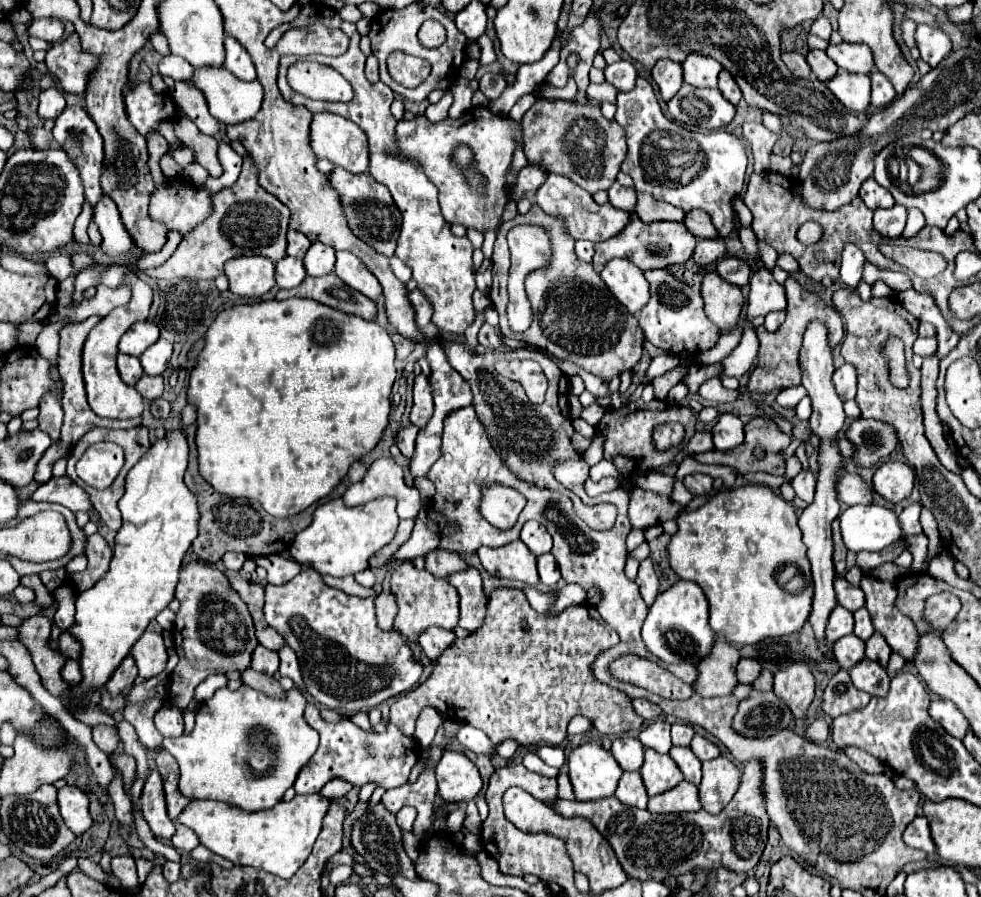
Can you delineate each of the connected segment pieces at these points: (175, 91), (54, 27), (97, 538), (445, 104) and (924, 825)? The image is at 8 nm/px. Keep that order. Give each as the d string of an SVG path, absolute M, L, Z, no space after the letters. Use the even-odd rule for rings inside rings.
M176 81L174 87L170 89L170 97L174 97L172 101L176 101L176 105L180 105L180 109L196 123L196 127L202 133L206 133L206 135L218 133L220 121L210 115L206 97L200 89L188 87L184 81Z
M52 17L32 19L32 23L28 25L28 35L44 39L48 43L56 43L64 37L64 25L60 19L52 19Z
M96 533L96 535L88 537L86 557L88 557L88 569L82 573L70 575L76 591L84 591L84 589L92 587L100 577L104 577L104 573L108 571L108 563L112 559L112 549L106 543L106 539Z
M448 91L436 105L428 105L428 109L426 109L424 115L426 115L430 121L440 121L440 119L448 117L450 105L452 105L452 93Z
M918 815L904 831L904 843L908 847L914 847L914 849L922 849L926 851L928 855L936 853L936 845L930 837L930 829L928 829L928 821L924 815Z

